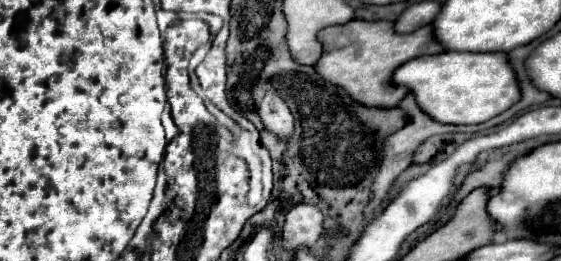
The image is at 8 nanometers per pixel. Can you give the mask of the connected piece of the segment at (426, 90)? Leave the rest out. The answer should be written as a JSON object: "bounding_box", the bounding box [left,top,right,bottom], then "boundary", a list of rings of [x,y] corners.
{"bounding_box":[394,52,520,124],"boundary":[[[442,52],[414,58],[394,72],[394,84],[406,86],[422,112],[442,124],[480,124],[502,114],[520,100],[518,80],[502,52]]]}

